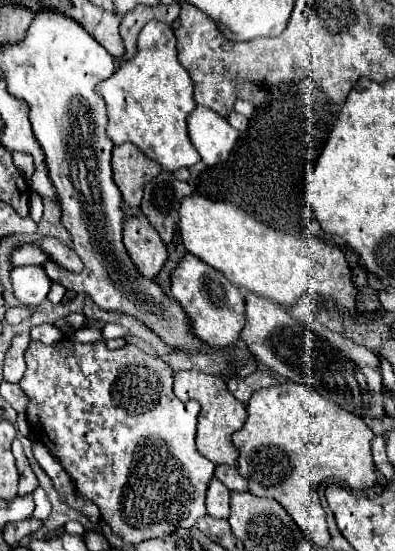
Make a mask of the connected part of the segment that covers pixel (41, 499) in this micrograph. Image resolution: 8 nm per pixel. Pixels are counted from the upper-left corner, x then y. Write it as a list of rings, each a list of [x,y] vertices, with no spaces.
[[[37,488],[33,492],[33,500],[35,500],[35,512],[33,512],[33,516],[39,518],[39,520],[47,520],[49,514],[51,514],[51,502],[49,502],[47,494],[41,488]]]

